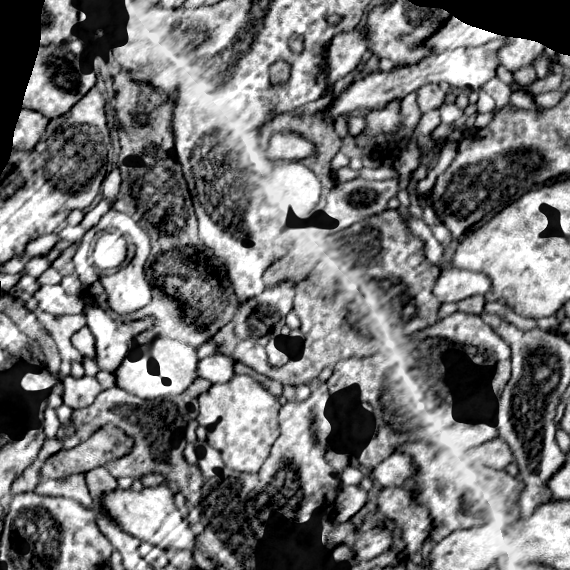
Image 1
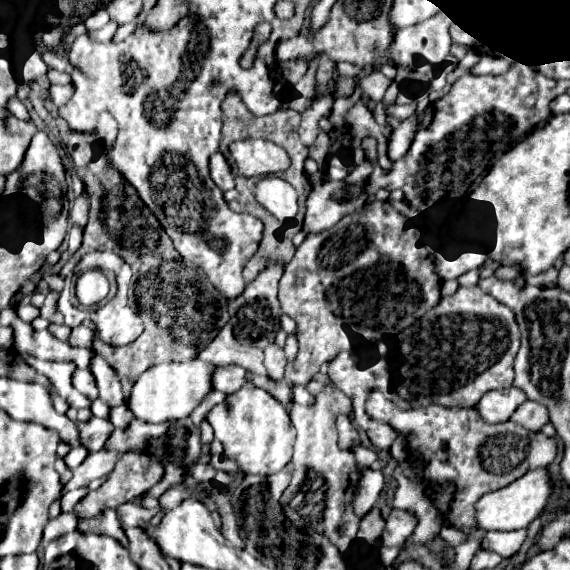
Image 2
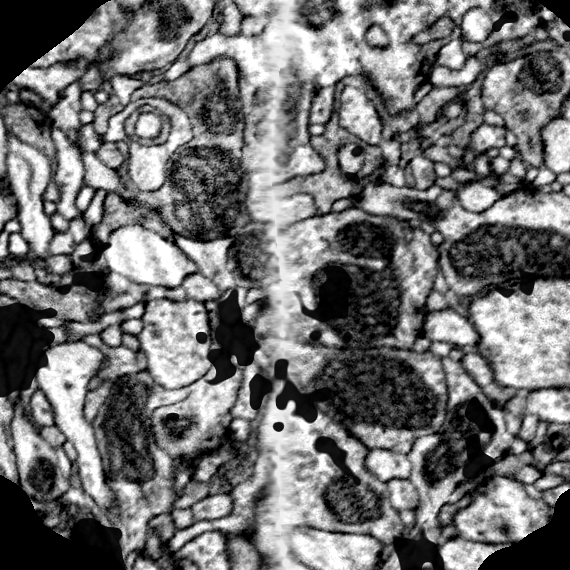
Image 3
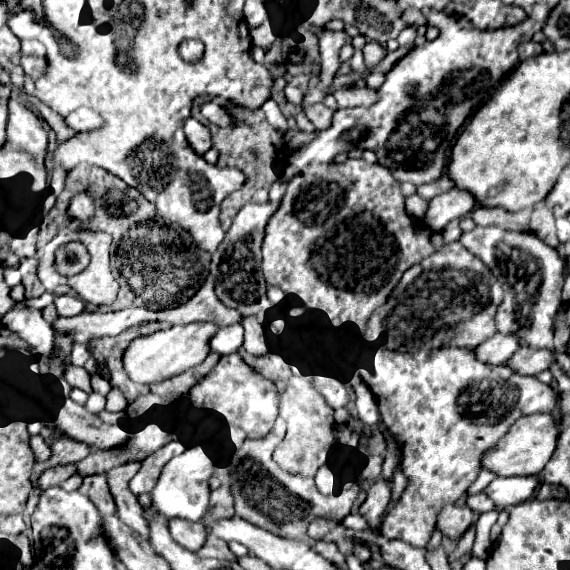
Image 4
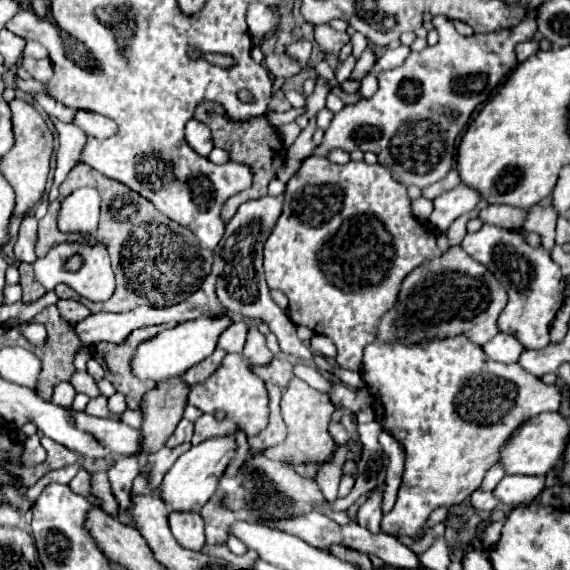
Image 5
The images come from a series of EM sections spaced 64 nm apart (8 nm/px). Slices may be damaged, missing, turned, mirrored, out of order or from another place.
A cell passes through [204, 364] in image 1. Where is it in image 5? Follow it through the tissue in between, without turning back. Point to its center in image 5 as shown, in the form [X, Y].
[233, 340]

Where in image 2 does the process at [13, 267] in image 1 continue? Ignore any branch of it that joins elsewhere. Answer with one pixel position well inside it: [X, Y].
[40, 344]

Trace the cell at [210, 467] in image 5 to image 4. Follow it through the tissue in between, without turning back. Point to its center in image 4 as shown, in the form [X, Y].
[183, 492]

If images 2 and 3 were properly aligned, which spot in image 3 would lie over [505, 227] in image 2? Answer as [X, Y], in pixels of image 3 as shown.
[501, 332]

